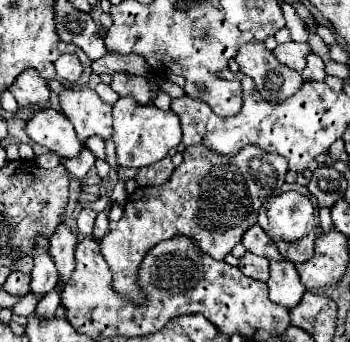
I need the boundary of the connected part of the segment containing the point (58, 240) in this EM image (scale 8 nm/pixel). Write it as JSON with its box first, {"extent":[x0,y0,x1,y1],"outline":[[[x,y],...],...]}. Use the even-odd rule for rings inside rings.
{"extent":[48,224,78,294],"outline":[[[64,224],[58,226],[56,234],[50,240],[48,254],[50,254],[50,258],[52,258],[52,262],[56,264],[56,270],[58,270],[58,288],[60,288],[60,294],[62,294],[62,288],[66,286],[66,282],[68,282],[68,278],[70,278],[74,266],[76,266],[76,262],[74,262],[76,242],[78,242],[76,234],[70,228],[66,228]]]}

